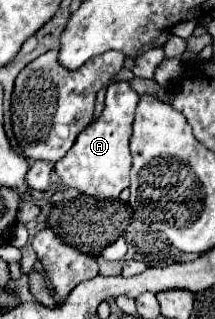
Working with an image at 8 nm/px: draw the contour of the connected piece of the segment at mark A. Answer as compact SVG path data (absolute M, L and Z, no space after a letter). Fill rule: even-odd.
M117 82L107 88L103 114L77 136L73 148L55 164L55 172L65 186L73 186L87 196L103 200L119 198L119 194L129 186L129 138L137 102L139 94L127 82Z

